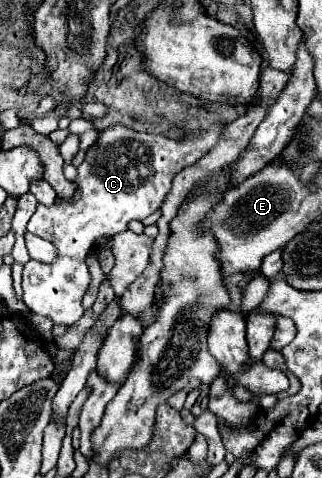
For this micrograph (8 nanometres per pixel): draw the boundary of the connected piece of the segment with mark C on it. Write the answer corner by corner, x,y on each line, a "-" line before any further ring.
218,120
206,130
184,134
184,138
136,132
126,126
104,130
100,140
86,152
84,162
78,166
76,184
82,190
82,196
78,200
64,200
52,208
38,204
28,222
28,232
56,244
58,258
52,264
30,260
24,266
24,304
32,312
48,316
54,324
74,324
80,320
84,312
82,298
90,284
90,272
84,260
88,250
96,244
96,238
114,236
126,230
130,220
144,220
152,212
160,210
172,188
174,176
208,154
208,150
224,136
224,128
226,124

